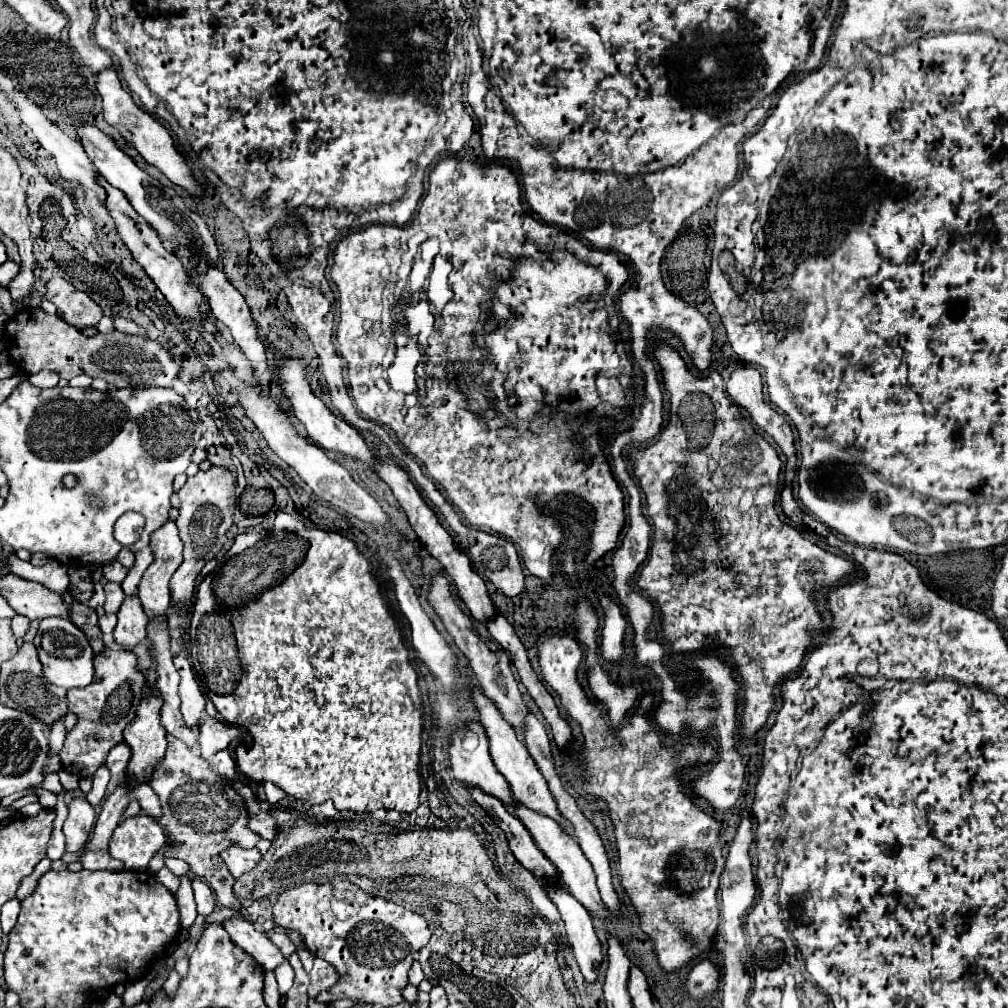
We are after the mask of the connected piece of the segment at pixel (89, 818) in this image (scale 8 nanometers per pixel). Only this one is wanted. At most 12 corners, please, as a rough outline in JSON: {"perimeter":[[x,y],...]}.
{"perimeter":[[83,798],[69,804],[63,824],[65,852],[85,854],[93,806]]}

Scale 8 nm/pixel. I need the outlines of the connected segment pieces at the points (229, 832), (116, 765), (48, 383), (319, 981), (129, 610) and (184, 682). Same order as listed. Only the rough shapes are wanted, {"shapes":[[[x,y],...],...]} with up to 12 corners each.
{"shapes":[[[181,740],[149,786],[157,822],[219,904],[239,908],[219,852],[261,836],[227,778]],[[125,742],[109,752],[105,764],[111,774],[123,774],[131,748]],[[43,370],[29,376],[37,388],[53,388],[59,382],[55,372]],[[315,958],[309,998],[337,982],[335,968]],[[137,596],[125,598],[113,638],[133,648],[147,638],[149,618]],[[189,656],[173,658],[181,674],[179,696],[185,726],[195,730],[205,698],[195,682]]]}

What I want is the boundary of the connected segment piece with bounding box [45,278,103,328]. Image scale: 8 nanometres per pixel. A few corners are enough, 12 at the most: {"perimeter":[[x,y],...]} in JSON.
{"perimeter":[[63,278],[47,282],[45,298],[75,328],[95,326],[97,302]]}

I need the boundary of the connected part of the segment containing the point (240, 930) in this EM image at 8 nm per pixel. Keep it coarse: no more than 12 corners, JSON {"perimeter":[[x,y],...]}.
{"perimeter":[[249,920],[223,922],[231,940],[265,970],[285,960],[279,948]]}

